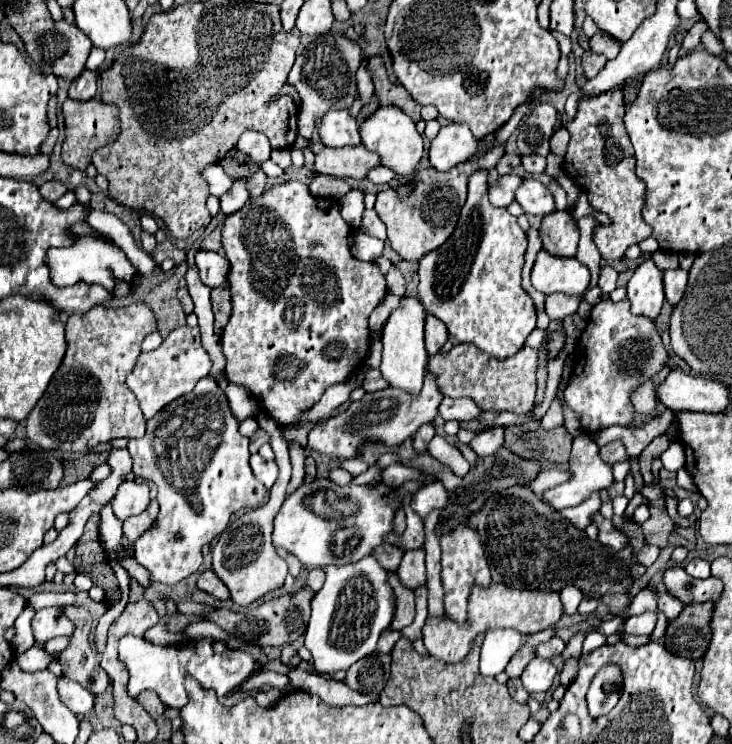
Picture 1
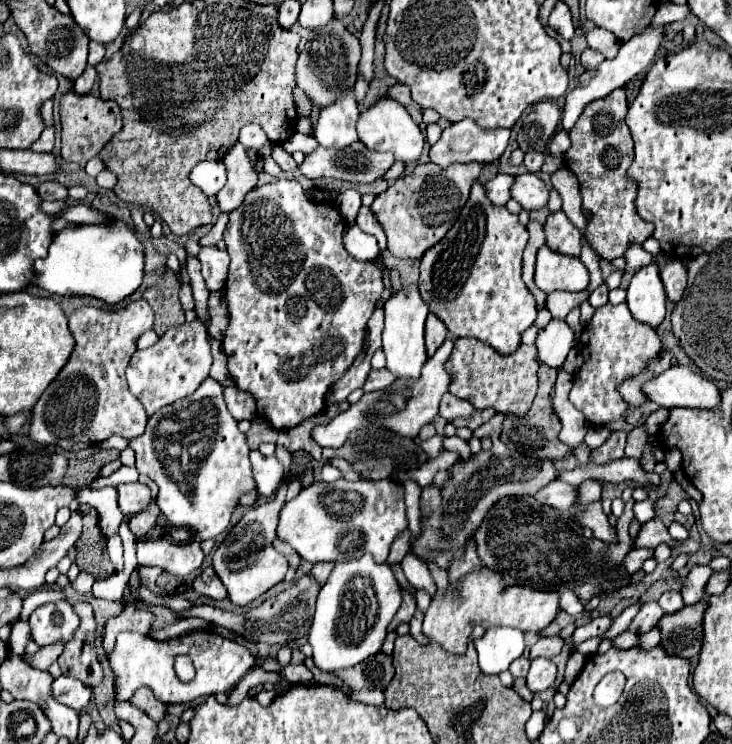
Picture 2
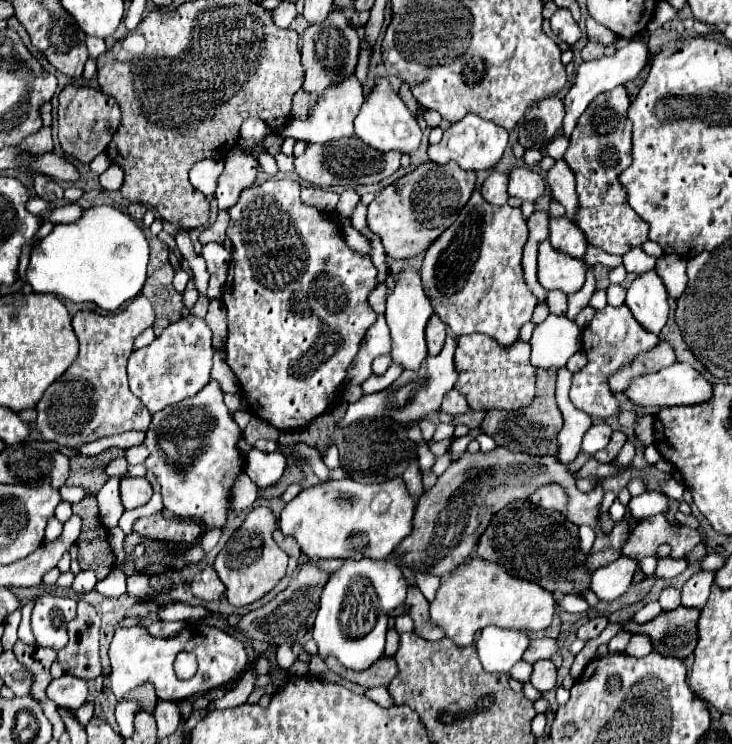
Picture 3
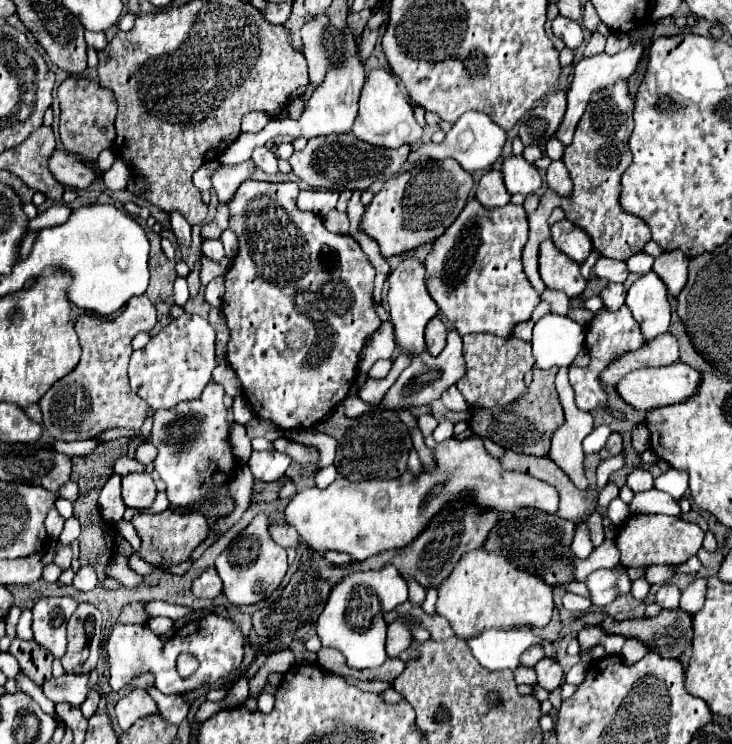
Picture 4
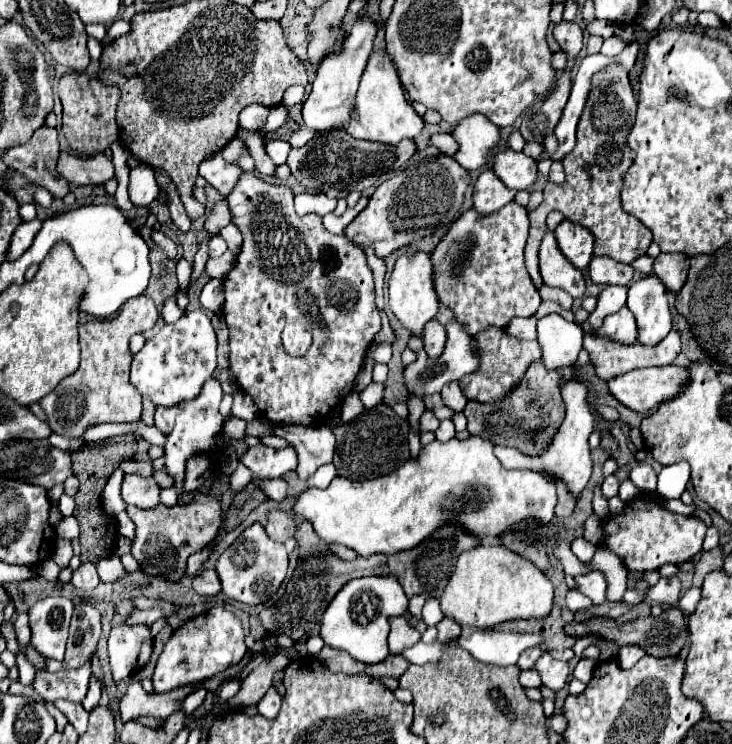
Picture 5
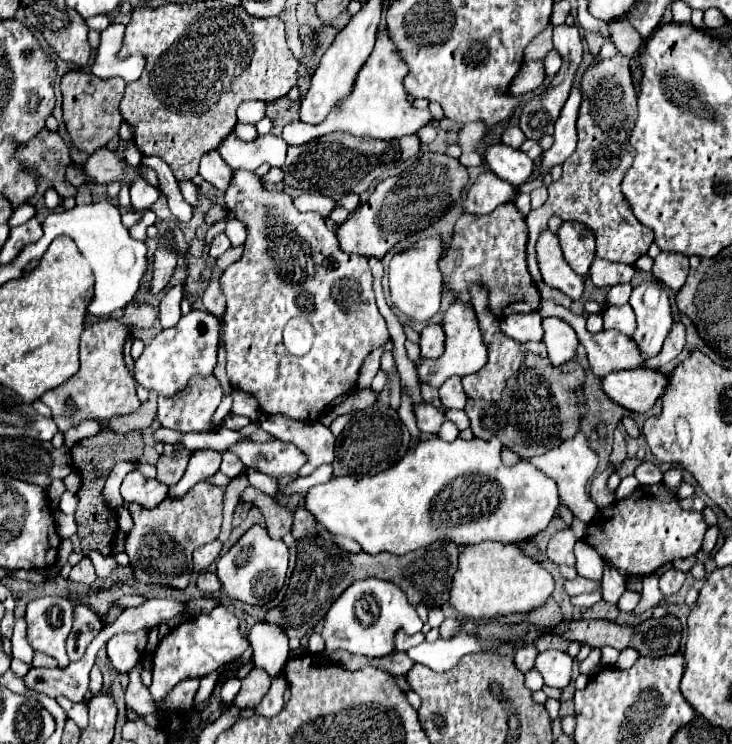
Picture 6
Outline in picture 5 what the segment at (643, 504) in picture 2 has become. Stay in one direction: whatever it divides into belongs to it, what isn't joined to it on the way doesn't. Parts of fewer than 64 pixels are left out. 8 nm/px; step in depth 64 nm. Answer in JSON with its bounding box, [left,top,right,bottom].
[664,498,696,514]

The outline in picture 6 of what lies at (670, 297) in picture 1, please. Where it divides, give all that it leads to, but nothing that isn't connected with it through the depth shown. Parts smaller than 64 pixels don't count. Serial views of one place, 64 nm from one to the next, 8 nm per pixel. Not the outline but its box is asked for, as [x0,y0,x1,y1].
[654,252,688,290]

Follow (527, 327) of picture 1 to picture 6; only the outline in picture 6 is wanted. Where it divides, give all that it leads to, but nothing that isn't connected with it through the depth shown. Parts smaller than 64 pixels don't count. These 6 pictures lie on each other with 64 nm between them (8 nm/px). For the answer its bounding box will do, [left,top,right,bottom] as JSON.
[440,204,540,318]

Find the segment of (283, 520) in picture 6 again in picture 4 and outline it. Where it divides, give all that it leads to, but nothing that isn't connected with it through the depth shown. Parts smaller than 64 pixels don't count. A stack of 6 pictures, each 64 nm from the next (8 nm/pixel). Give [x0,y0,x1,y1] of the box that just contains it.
[270,522,300,546]

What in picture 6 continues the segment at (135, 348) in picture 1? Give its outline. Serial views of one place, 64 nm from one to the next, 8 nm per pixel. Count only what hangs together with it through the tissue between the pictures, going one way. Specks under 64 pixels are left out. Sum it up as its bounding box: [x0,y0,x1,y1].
[42,306,156,430]

